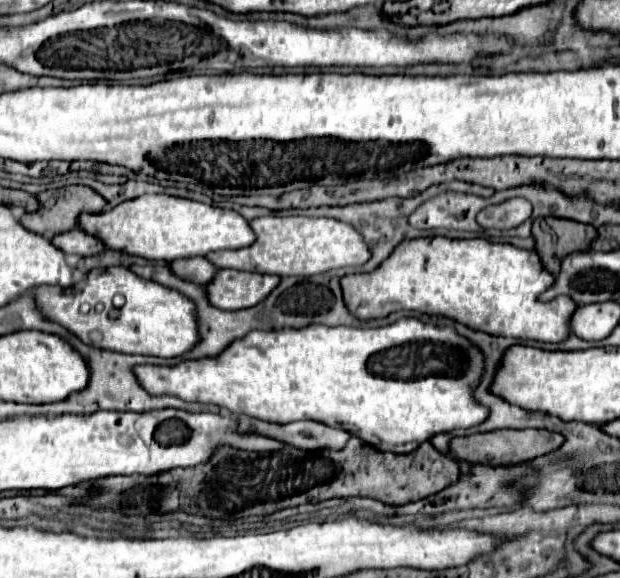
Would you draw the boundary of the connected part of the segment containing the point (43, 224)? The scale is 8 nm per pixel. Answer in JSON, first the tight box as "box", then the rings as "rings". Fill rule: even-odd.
{"box":[20,186,106,238],"rings":[[[64,186],[58,190],[40,192],[38,202],[50,202],[40,206],[32,214],[22,214],[20,224],[30,232],[52,238],[78,226],[76,218],[82,212],[102,212],[106,200],[88,186]]]}

